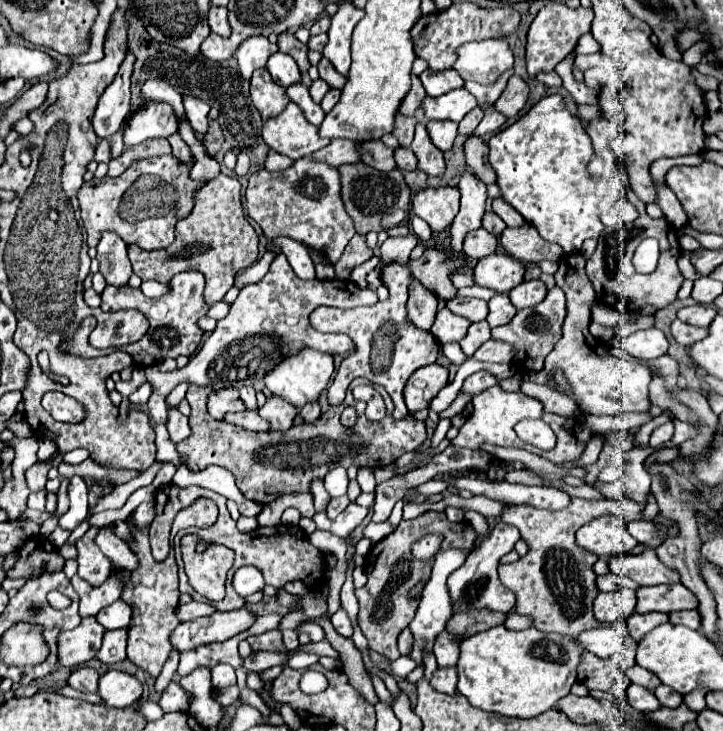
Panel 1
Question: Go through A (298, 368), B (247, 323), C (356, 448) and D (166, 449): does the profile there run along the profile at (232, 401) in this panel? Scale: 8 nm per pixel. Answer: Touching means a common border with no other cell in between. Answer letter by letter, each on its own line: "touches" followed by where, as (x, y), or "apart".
A: apart
B: touches (229, 387)
C: touches (208, 410)
D: apart

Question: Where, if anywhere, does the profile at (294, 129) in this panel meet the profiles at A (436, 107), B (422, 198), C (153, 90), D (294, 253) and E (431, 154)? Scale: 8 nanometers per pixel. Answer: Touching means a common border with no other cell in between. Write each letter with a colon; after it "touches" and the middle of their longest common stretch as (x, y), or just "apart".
A: apart
B: apart
C: apart
D: apart
E: apart

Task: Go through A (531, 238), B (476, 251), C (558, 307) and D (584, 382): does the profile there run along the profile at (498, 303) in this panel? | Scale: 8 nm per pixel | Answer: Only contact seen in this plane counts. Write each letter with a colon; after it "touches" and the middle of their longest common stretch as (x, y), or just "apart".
A: apart
B: apart
C: touches (507, 323)
D: apart

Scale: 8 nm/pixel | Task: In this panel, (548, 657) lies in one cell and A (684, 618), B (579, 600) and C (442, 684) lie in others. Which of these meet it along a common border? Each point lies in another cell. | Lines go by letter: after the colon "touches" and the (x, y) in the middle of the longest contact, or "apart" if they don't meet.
A: apart
B: touches (563, 633)
C: touches (457, 678)

